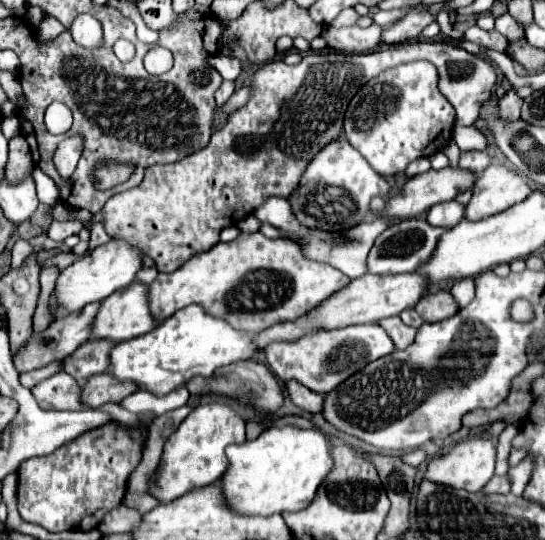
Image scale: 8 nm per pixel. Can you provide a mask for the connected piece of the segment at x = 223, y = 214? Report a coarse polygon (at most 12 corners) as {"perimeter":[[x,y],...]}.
{"perimeter":[[445,39],[257,69],[209,145],[93,221],[171,273],[297,189],[359,87],[429,61],[455,123],[497,81]]}

